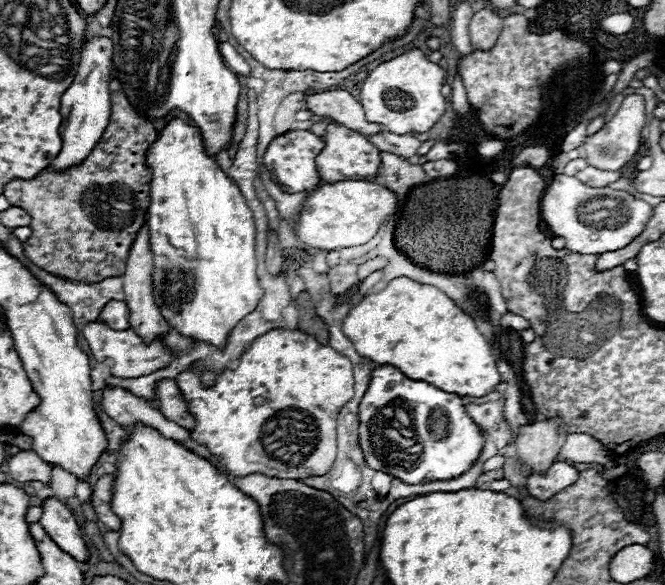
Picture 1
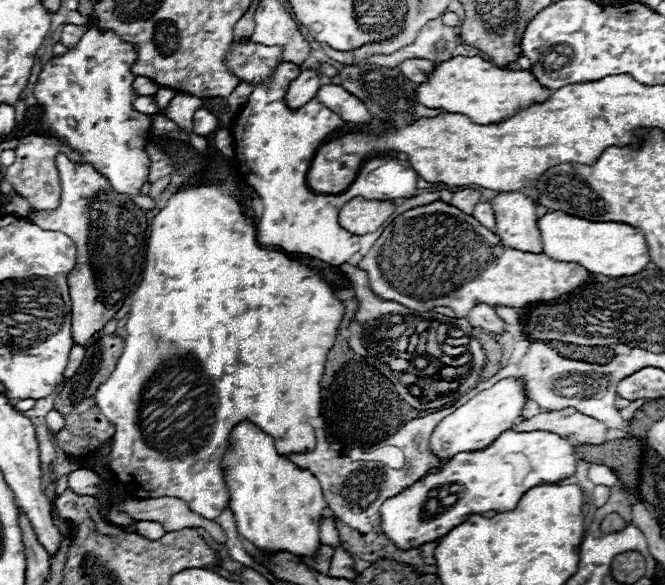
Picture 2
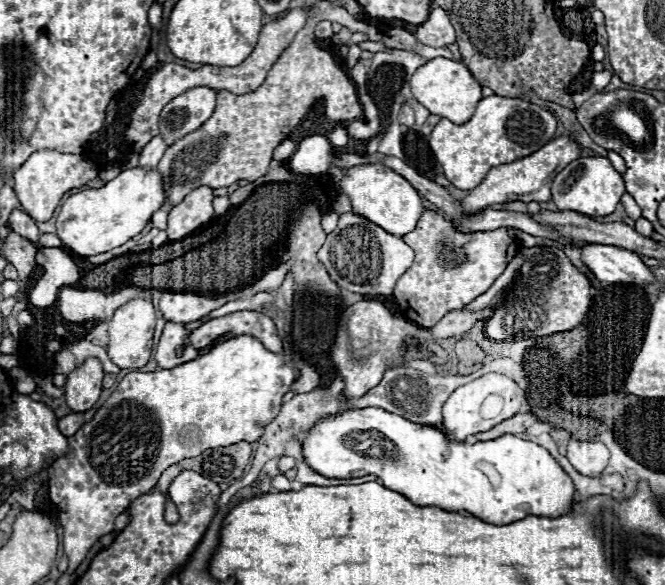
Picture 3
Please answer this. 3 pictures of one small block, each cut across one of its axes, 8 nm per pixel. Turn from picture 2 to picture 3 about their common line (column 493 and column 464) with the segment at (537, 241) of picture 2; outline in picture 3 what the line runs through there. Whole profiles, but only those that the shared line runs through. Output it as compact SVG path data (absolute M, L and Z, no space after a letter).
M558 136L552 142L548 142L546 146L542 146L538 152L520 158L512 164L502 164L496 166L488 172L488 176L484 178L484 182L480 186L476 186L462 202L462 206L470 212L480 212L484 208L490 208L492 204L506 204L506 202L514 202L514 200L522 200L522 202L548 202L551 200L551 184L552 178L561 172L572 160L580 158L580 146L568 138L568 136Z

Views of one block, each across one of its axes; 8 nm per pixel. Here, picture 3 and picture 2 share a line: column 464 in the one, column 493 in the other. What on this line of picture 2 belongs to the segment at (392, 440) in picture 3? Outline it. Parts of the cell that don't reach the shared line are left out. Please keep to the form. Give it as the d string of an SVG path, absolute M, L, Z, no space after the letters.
M502 432L488 448L460 452L446 460L438 472L428 472L416 484L404 488L400 496L388 498L380 506L382 534L402 550L418 548L446 536L466 516L476 512L508 512L516 508L520 496L540 484L556 484L574 476L576 456L572 444L552 432Z

